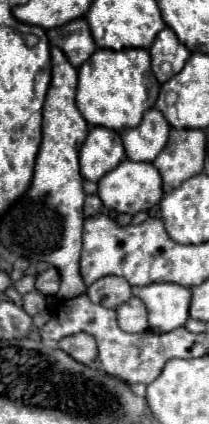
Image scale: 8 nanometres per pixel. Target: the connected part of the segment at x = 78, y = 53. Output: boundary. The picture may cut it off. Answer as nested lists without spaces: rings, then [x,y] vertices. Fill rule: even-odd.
[[[74,19],[62,27],[50,29],[48,39],[52,47],[62,49],[62,53],[74,67],[80,67],[96,51],[90,27],[84,19]]]

